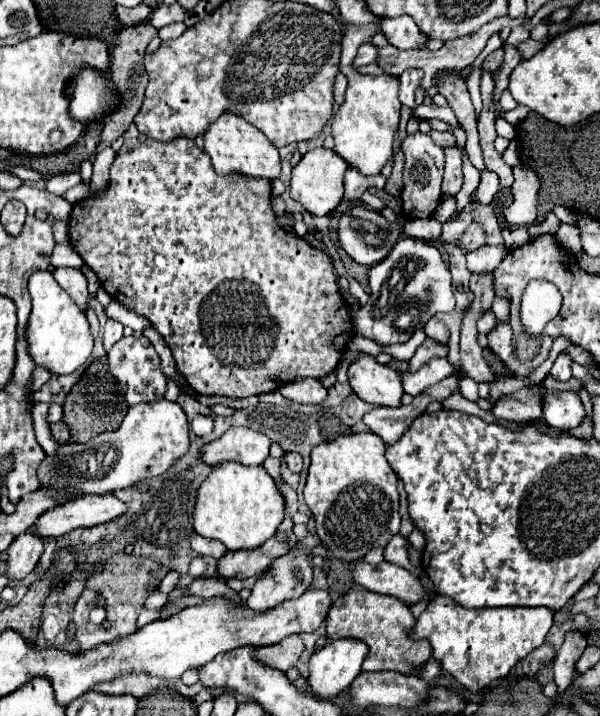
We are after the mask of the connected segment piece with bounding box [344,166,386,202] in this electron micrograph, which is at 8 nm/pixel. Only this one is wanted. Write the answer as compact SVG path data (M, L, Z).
M348 166L346 174L344 174L344 188L346 188L344 198L358 202L364 190L368 190L370 186L384 186L384 182L386 182L386 178L382 174L378 174L378 176L364 176L354 166Z

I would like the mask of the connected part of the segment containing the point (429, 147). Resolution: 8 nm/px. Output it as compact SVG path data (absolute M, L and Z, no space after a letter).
M416 132L404 138L404 188L402 188L402 212L408 218L430 218L440 204L440 184L444 174L444 150L432 142L428 134Z

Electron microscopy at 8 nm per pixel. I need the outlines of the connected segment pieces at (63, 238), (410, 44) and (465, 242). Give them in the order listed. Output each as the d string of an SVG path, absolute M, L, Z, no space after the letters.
M54 220L52 222L52 232L54 232L54 240L58 244L70 242L70 238L68 238L68 220Z
M396 16L396 18L382 18L382 34L386 40L400 48L400 50L412 50L412 48L426 48L428 38L418 30L418 26L408 16Z
M472 222L472 224L466 228L466 232L460 236L460 240L458 240L458 246L460 246L466 254L472 252L472 250L476 250L476 248L480 248L480 246L484 246L484 244L486 244L484 230L482 230L482 226L476 224L476 222Z

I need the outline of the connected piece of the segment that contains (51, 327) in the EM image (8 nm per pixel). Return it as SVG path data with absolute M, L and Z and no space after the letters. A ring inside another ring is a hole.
M34 272L28 280L28 290L32 296L32 312L26 324L26 344L28 356L36 366L46 368L50 374L70 374L78 370L90 356L94 338L84 310L64 292L54 280L52 272Z

